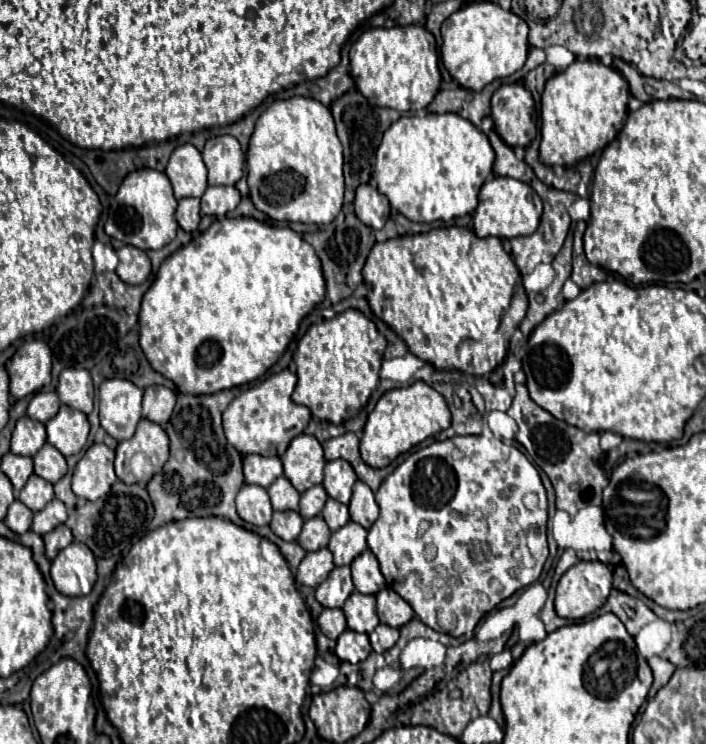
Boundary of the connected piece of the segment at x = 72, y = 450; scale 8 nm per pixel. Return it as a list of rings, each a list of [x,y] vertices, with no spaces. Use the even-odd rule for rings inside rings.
[[[61,405],[55,419],[49,419],[45,427],[47,427],[47,443],[57,447],[65,457],[79,453],[87,443],[89,419],[79,409]]]

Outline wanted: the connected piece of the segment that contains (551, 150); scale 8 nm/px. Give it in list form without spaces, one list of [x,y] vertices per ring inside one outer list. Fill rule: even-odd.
[[[575,61],[545,83],[541,99],[541,145],[543,165],[571,167],[617,139],[627,119],[629,85],[625,77],[599,61]]]

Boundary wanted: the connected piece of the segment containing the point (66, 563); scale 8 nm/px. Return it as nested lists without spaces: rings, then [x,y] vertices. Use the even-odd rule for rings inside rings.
[[[73,541],[51,563],[51,579],[63,595],[77,597],[91,593],[97,581],[93,551],[85,543]]]

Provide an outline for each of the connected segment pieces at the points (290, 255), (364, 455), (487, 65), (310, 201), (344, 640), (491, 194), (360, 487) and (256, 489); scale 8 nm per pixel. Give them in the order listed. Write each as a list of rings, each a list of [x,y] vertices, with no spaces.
[[[253,217],[221,219],[221,221],[213,221],[207,231],[203,231],[199,237],[195,237],[193,241],[183,245],[179,251],[175,251],[173,255],[169,255],[161,263],[153,285],[143,295],[141,313],[139,313],[139,345],[141,345],[147,361],[151,363],[151,367],[157,373],[161,373],[163,377],[171,379],[175,383],[175,387],[179,389],[179,393],[189,393],[189,395],[217,393],[217,391],[245,385],[245,383],[251,383],[251,381],[263,377],[277,363],[277,359],[283,355],[283,351],[287,349],[291,337],[299,329],[301,319],[323,299],[325,299],[325,279],[321,273],[321,261],[317,261],[313,247],[307,241],[303,241],[303,237],[299,233],[291,231],[289,227],[267,225],[267,223],[257,221]]]
[[[415,381],[407,387],[387,391],[369,415],[361,437],[361,459],[369,467],[387,467],[399,455],[437,435],[451,425],[451,413],[445,399],[427,383]]]
[[[491,1],[469,3],[445,19],[441,27],[443,65],[461,87],[481,91],[493,79],[509,77],[523,67],[529,51],[527,33],[527,23],[513,11],[505,11]]]
[[[311,97],[273,101],[257,119],[249,141],[247,183],[255,207],[275,221],[301,221],[317,225],[331,223],[343,205],[343,147],[335,133],[335,123],[331,119],[329,107]]]
[[[345,629],[343,635],[339,635],[339,639],[337,639],[335,653],[341,661],[347,661],[347,663],[365,661],[371,653],[371,643],[369,643],[367,633],[357,633],[357,631]]]
[[[493,177],[479,191],[479,207],[475,209],[475,217],[473,217],[475,233],[479,237],[495,235],[505,239],[531,235],[539,225],[541,213],[543,213],[541,199],[527,183],[511,179],[511,177]]]
[[[357,481],[355,487],[353,487],[349,513],[351,513],[351,519],[365,529],[369,529],[379,515],[379,507],[375,503],[373,491],[363,481]]]
[[[243,485],[237,495],[237,513],[245,523],[269,525],[273,507],[267,491],[259,485]]]

